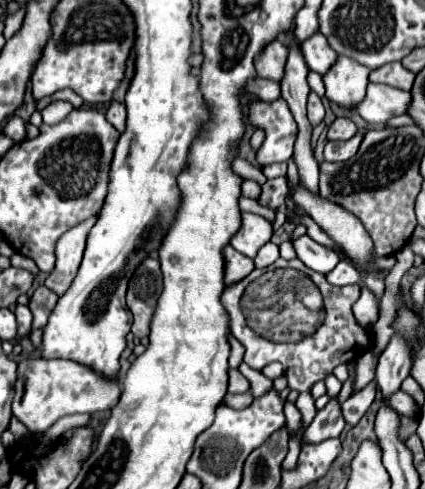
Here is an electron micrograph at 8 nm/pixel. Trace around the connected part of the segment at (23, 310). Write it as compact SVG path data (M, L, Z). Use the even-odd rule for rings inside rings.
M16 304L16 320L18 320L18 334L28 334L30 332L30 324L32 324L32 312L28 306L24 304Z

